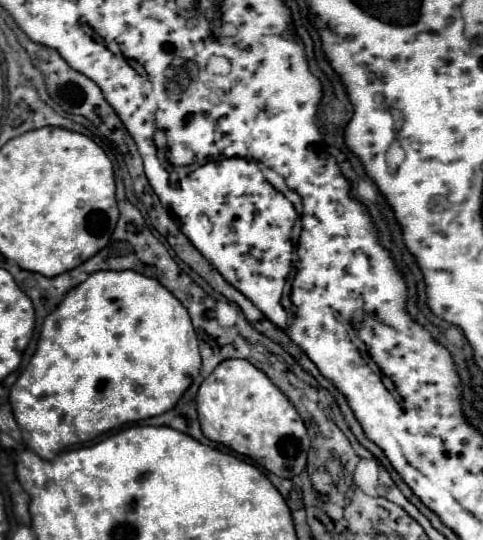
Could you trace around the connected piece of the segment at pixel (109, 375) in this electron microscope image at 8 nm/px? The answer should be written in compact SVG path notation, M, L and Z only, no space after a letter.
M95 271L83 283L73 287L63 297L63 301L45 317L43 327L41 327L41 337L37 341L37 351L33 353L29 365L19 375L15 385L11 387L9 403L11 403L17 425L21 427L21 437L23 437L25 447L35 451L43 459L55 459L57 453L65 451L71 445L93 441L99 435L103 435L107 431L113 431L113 429L119 429L125 423L149 419L149 417L155 417L155 415L161 415L161 413L173 409L175 403L185 393L185 389L199 375L199 369L201 369L201 355L199 355L199 343L197 343L195 329L191 325L187 309L181 305L181 301L177 297L173 297L173 293L169 293L159 281L155 281L151 277L145 277L145 275L139 275L135 271Z

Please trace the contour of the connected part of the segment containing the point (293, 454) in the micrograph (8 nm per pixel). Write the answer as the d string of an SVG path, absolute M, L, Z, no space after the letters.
M227 359L215 367L199 387L197 413L207 439L257 461L277 477L293 479L307 465L311 441L305 423L279 387L245 359Z

